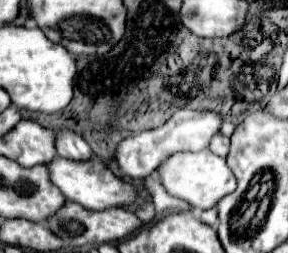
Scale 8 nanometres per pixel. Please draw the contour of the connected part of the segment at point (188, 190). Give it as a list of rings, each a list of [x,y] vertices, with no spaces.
[[[211,150],[175,152],[173,156],[165,158],[161,168],[157,168],[157,174],[159,174],[159,180],[161,180],[163,188],[167,190],[167,194],[181,198],[193,206],[193,209],[186,212],[193,212],[193,216],[197,220],[201,220],[199,218],[201,212],[213,208],[223,196],[231,194],[237,188],[237,180],[233,176],[233,172],[229,170],[225,158],[213,154]]]

